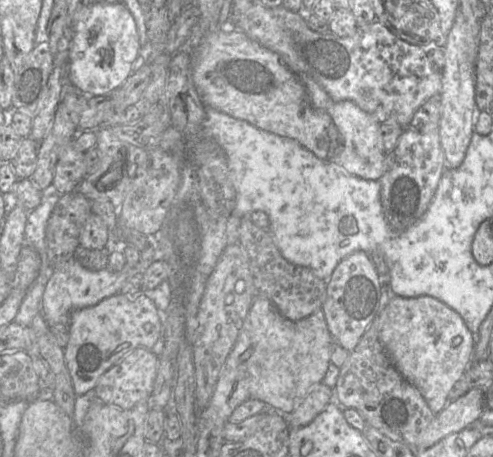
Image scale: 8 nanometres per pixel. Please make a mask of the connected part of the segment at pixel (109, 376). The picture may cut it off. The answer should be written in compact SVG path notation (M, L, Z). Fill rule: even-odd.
M133 349L100 377L95 387L95 395L107 405L117 405L124 410L133 408L139 401L150 397L157 376L158 360L154 350Z

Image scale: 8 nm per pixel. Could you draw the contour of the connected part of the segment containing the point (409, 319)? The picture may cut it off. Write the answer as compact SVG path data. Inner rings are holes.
M391 295L385 306L379 310L379 339L389 361L410 384L419 390L435 415L445 408L454 385L474 361L476 335L471 333L457 312L431 296L404 298Z

